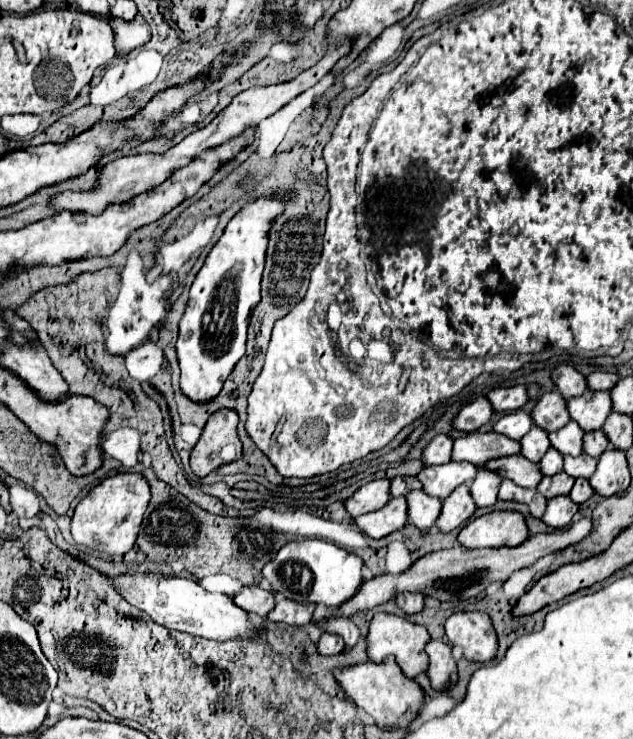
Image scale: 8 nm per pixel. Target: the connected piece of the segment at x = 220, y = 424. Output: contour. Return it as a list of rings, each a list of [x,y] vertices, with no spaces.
[[[221,409],[209,417],[197,445],[191,451],[191,469],[197,477],[203,479],[217,467],[241,457],[237,421],[239,417],[231,409]]]

